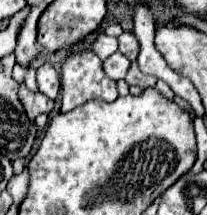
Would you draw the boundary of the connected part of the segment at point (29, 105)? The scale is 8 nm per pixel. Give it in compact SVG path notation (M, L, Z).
M24 84L20 86L18 96L20 96L20 102L24 104L24 110L26 110L26 114L28 114L28 118L30 118L32 122L36 120L38 114L50 114L52 108L54 108L54 100L50 100L50 98L44 96L44 94L34 94L34 92L30 92Z

